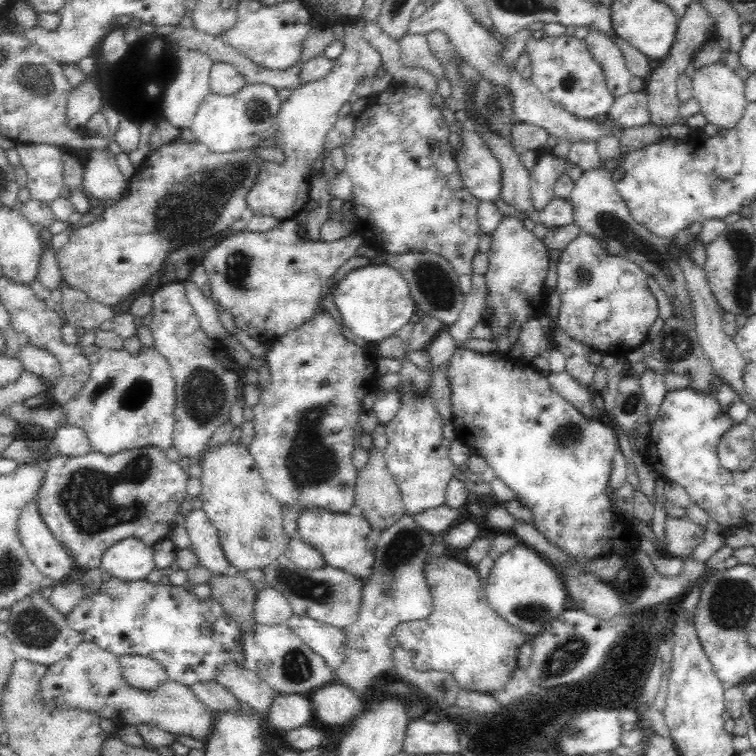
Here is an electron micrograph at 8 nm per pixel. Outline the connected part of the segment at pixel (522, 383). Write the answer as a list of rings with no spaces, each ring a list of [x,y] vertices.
[[[457,347],[447,366],[451,387],[451,420],[455,438],[470,445],[493,468],[495,475],[516,494],[516,499],[532,512],[533,523],[548,539],[577,564],[588,564],[610,554],[635,554],[639,535],[632,522],[616,514],[609,492],[610,472],[619,448],[616,431],[600,420],[585,418],[549,384],[533,366],[505,354],[478,353]]]

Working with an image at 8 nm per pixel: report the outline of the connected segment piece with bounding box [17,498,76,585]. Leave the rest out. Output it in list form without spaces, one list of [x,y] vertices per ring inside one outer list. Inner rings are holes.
[[[37,498],[21,510],[17,529],[30,560],[38,567],[42,576],[51,578],[54,585],[65,582],[66,577],[76,568],[76,564],[44,524],[37,508]]]

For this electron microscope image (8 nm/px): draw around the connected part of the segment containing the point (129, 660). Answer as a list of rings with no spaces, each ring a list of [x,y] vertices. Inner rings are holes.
[[[142,655],[118,656],[121,673],[137,689],[152,690],[167,681],[167,674],[160,663]]]

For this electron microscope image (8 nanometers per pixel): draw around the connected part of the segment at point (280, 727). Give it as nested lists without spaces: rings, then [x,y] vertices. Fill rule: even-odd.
[[[277,693],[264,720],[269,729],[279,734],[307,725],[313,718],[311,702],[306,693]]]

